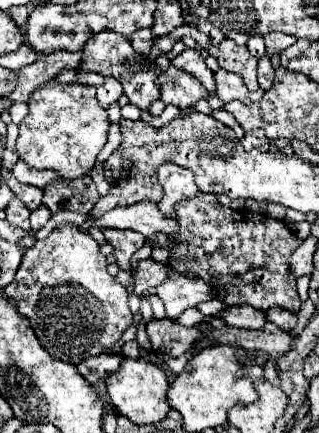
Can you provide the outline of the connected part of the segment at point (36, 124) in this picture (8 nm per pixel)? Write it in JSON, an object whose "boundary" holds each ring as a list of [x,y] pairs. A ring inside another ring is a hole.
{"boundary":[[[47,82],[39,90],[35,90],[29,98],[29,114],[19,124],[19,138],[17,138],[17,152],[21,160],[25,160],[29,166],[45,168],[57,172],[65,180],[81,178],[89,174],[89,170],[97,162],[97,154],[103,150],[107,142],[107,130],[109,130],[109,118],[105,108],[95,98],[93,86],[79,86],[79,84],[55,84]]]}

